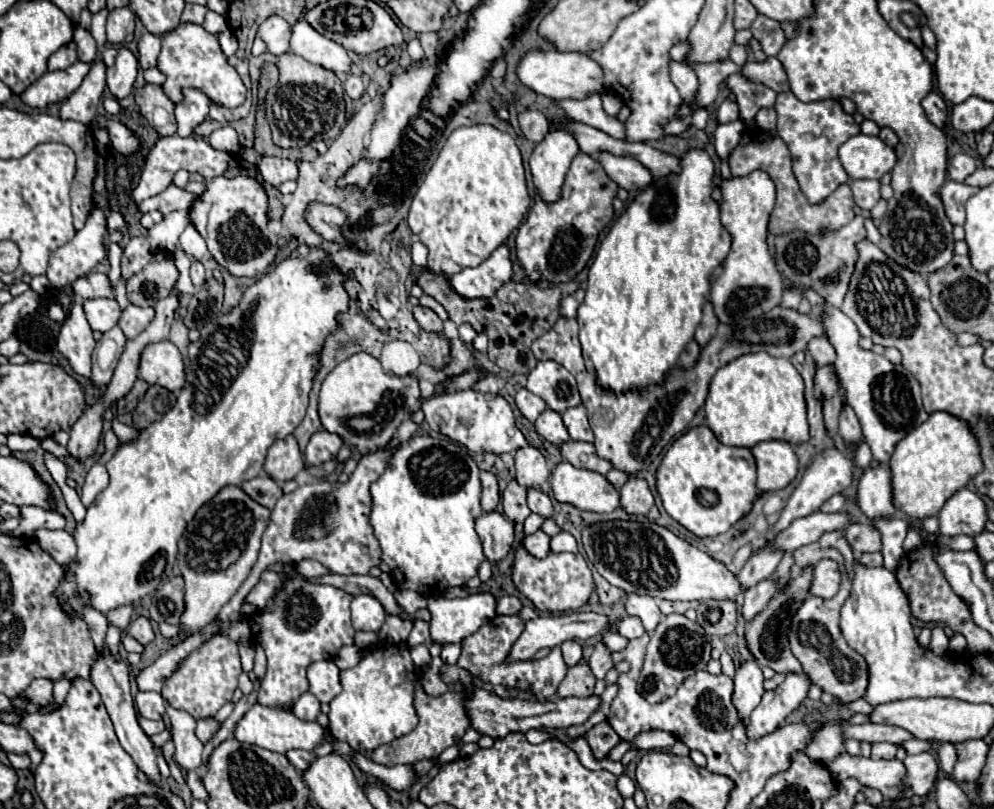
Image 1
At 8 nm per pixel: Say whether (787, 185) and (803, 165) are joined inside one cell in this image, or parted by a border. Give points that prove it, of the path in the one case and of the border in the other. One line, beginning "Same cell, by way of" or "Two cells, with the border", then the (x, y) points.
Two cells, with the border (779, 136), (790, 150), (794, 175), (798, 180), (800, 191), (802, 191), (810, 205), (822, 204), (840, 185), (849, 184)

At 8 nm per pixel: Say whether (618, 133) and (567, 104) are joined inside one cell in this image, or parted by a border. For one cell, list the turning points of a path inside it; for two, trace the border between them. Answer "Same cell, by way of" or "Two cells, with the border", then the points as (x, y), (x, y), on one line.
Same cell, by way of (594, 120)

